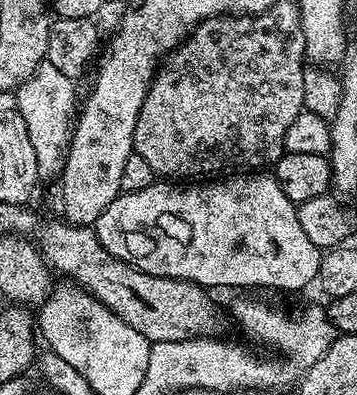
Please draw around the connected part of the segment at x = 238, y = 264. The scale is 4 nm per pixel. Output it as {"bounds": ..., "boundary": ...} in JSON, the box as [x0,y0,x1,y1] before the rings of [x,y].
{"bounds":[93,173,321,291],"boundary":[[[235,173],[228,183],[203,183],[207,181],[199,181],[196,187],[182,187],[182,182],[179,181],[156,181],[149,184],[145,189],[137,189],[136,191],[128,191],[120,193],[110,205],[105,209],[105,213],[101,213],[101,217],[93,224],[95,228],[95,236],[101,241],[101,245],[105,247],[113,255],[123,262],[127,262],[129,266],[137,268],[139,271],[144,271],[147,274],[155,274],[157,277],[184,279],[187,282],[195,282],[197,285],[206,288],[214,289],[213,287],[272,287],[275,291],[299,291],[302,287],[307,287],[310,283],[314,284],[319,277],[319,257],[321,249],[317,245],[313,245],[313,241],[309,241],[309,237],[305,237],[305,229],[301,229],[301,221],[297,221],[298,206],[289,201],[289,197],[285,197],[285,193],[281,193],[281,185],[271,173]]]}

